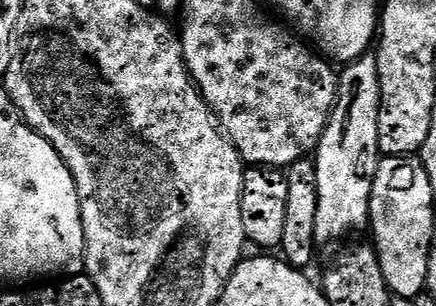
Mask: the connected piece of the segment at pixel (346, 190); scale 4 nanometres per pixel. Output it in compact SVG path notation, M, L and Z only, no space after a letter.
M369 54L339 73L336 104L314 153L318 174L318 222L314 226L317 245L332 244L359 228L369 227L368 203L382 159L378 142L379 121L380 79L375 55Z

